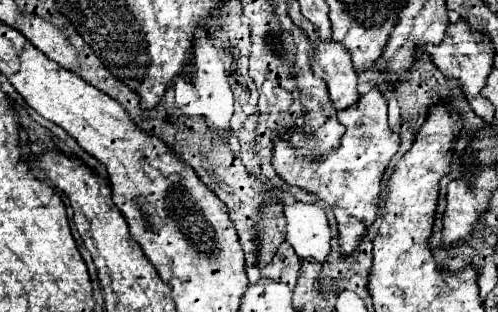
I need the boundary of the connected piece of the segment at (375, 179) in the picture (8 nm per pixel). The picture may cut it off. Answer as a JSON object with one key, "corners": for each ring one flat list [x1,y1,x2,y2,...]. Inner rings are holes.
{"corners":[[372,88,370,92,360,96,356,106,338,112,338,118,342,118,342,124,346,126,346,134,340,140,340,148,334,150,326,160,306,162,298,158,286,142,278,142,274,148,272,166,288,186,296,186,304,192,314,194,318,200,332,204,332,214,338,224,338,242,342,248,340,254,344,258,360,246,362,234,366,230,362,220,370,220,370,224,374,222,382,174,400,146,398,134,388,128,386,106,388,104,384,94,378,88]]}

